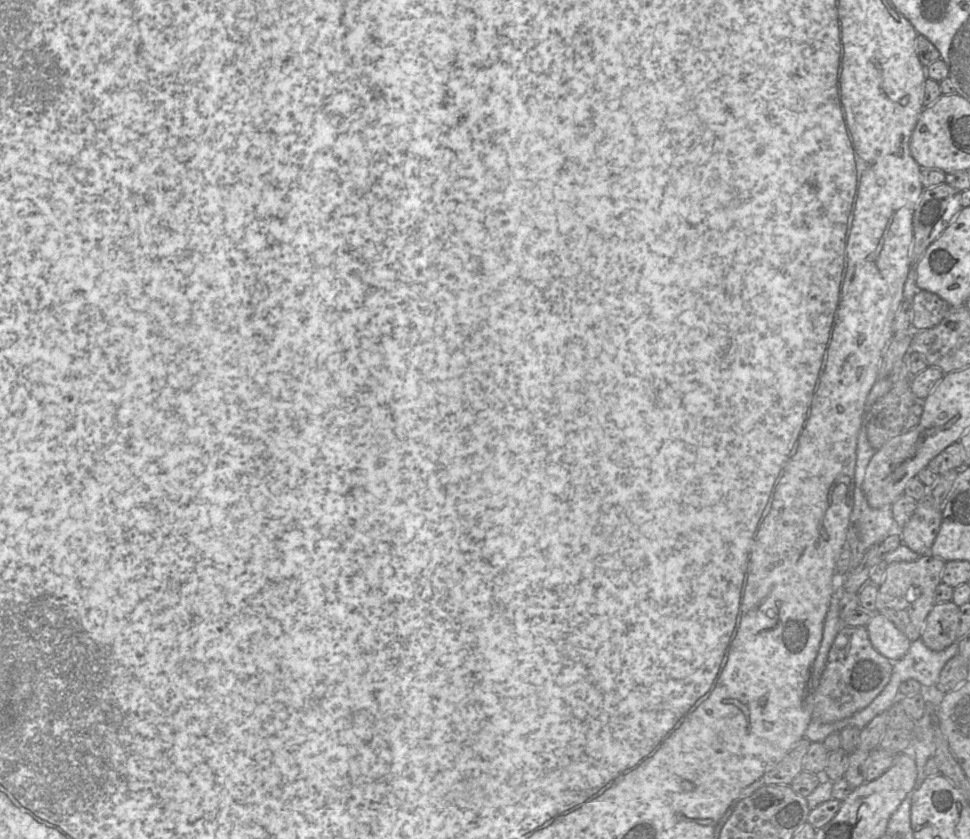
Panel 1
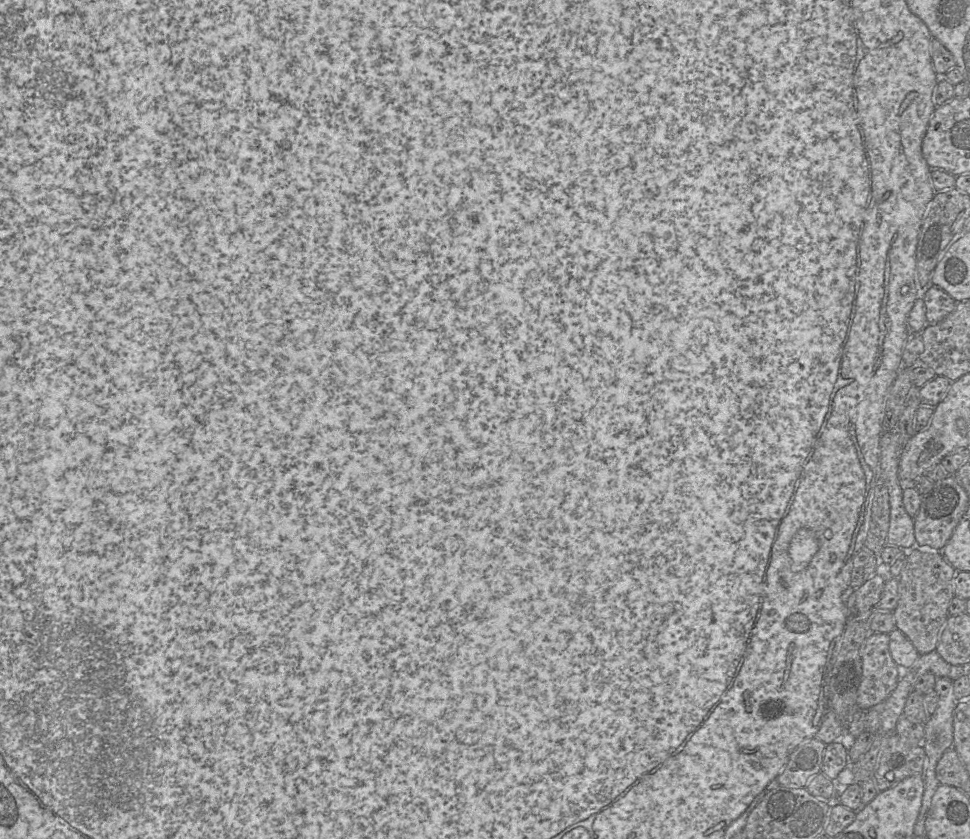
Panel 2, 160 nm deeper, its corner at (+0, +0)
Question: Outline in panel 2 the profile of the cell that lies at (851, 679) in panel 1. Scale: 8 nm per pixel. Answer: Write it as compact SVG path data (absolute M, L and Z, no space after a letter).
M871 633L861 646L858 707L869 710L883 702L896 688L901 671L890 654L889 635Z

